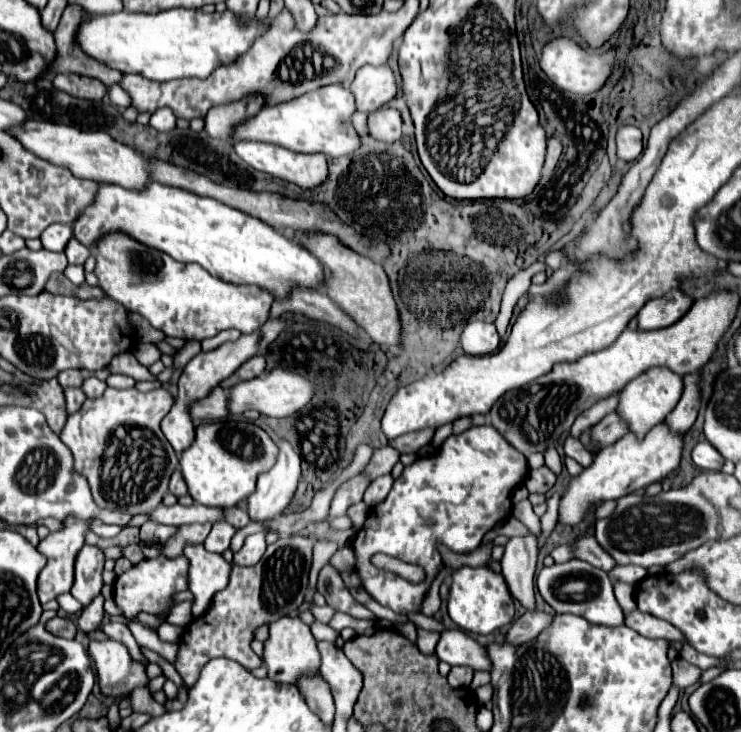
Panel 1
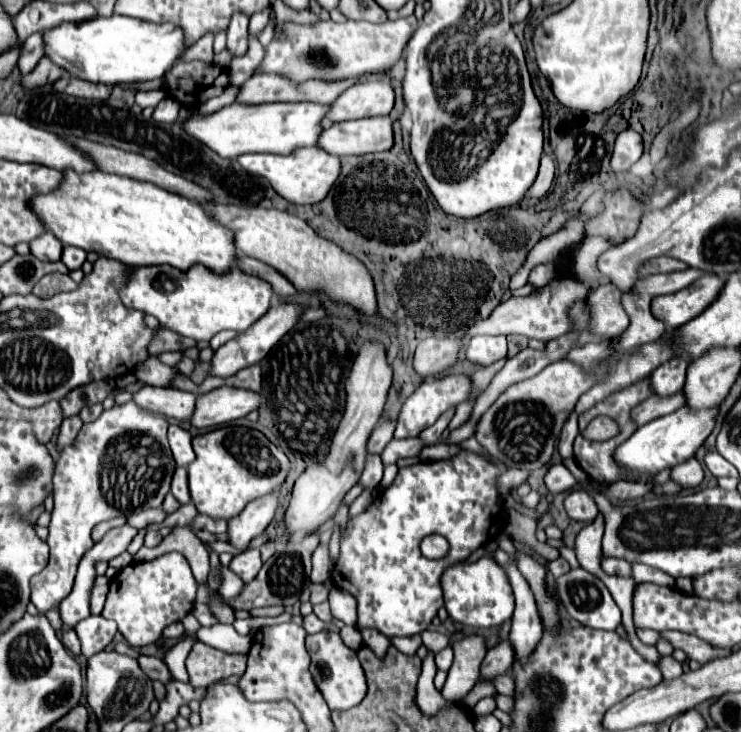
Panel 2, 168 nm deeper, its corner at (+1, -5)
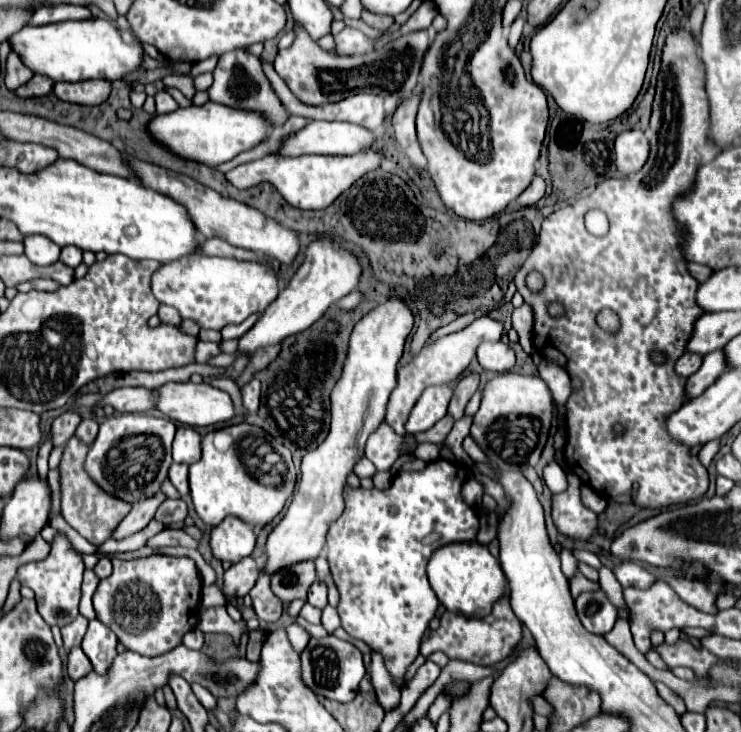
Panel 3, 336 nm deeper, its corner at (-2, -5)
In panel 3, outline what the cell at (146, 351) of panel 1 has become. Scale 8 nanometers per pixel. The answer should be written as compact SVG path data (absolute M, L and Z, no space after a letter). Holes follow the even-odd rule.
M198 341L196 353L194 353L194 361L196 361L196 363L206 363L210 357L214 357L214 355L218 355L218 353L220 353L218 343L204 343L204 341Z

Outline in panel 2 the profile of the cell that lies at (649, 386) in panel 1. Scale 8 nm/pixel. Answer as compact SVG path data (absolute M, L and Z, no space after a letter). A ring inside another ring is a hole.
M671 359L663 365L659 365L653 373L651 373L651 387L655 391L655 395L673 395L677 391L683 389L685 385L685 369L689 367L689 361L677 361Z

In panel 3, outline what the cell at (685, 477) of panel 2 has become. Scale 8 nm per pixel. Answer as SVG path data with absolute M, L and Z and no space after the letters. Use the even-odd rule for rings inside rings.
M710 441L710 443L706 443L706 445L700 449L700 453L698 453L698 459L700 459L700 463L702 463L704 467L708 467L708 465L712 463L714 455L718 453L718 449L720 449L718 441Z

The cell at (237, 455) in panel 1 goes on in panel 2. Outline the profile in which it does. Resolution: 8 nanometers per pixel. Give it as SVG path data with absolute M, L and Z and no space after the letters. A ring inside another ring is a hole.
M221 427L193 439L197 459L187 467L189 491L201 515L211 519L229 519L265 493L277 491L289 473L287 455L273 445L261 431L249 427Z

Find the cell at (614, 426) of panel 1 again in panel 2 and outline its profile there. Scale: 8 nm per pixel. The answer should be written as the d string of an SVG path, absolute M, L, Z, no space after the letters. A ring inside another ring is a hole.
M673 393L673 397L649 397L643 403L639 403L631 417L637 421L637 425L645 425L657 417L663 417L667 413L673 413L675 409L685 405L685 393Z

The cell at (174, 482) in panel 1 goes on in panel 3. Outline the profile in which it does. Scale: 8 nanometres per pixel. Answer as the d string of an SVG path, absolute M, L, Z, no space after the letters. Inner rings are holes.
M174 463L170 473L168 473L172 485L178 489L178 493L182 497L186 497L190 493L190 485L188 485L188 465L186 463Z

